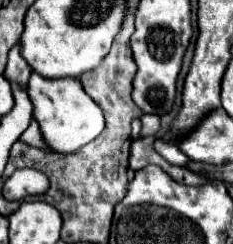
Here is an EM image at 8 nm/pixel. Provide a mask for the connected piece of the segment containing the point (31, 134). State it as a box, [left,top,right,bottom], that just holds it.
[19,121,45,149]

